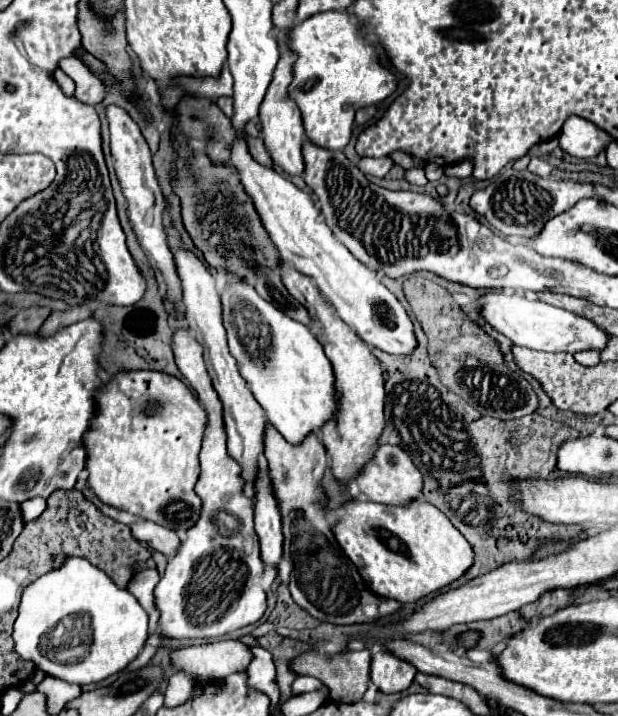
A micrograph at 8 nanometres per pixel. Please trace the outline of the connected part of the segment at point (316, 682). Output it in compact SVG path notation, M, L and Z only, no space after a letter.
M298 676L291 685L293 694L316 691L323 687L319 679L311 676Z

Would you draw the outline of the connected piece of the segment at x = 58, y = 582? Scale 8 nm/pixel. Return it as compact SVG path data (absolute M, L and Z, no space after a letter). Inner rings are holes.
M78 557L66 559L60 569L42 575L38 581L34 581L24 589L20 613L14 623L16 651L24 659L34 661L36 669L76 685L100 683L110 675L120 673L122 669L128 667L130 661L136 659L146 639L148 639L148 613L140 607L136 597L126 589L116 587L106 577L106 573L102 573L90 561ZM68 617L72 623L76 619L76 623L72 625L74 631L70 629L70 635L68 639L64 639L62 645L66 645L64 659L72 659L72 661L58 663L58 659L54 659L56 655L52 653L50 657L50 651L44 649L44 639L48 639L48 635L54 633L58 623ZM80 617L84 617L88 625L78 627Z

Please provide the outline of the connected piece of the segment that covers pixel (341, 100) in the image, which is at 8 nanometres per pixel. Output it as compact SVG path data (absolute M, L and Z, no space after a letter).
M348 11L312 15L290 31L290 45L298 53L290 97L302 111L308 139L326 149L344 149L352 137L354 113L360 107L382 103L398 87L398 77L376 57L374 47L352 23Z

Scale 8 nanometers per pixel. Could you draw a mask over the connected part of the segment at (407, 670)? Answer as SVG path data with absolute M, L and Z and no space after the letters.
M386 649L372 655L370 665L370 679L382 693L400 693L410 687L414 681L416 669L388 653Z

